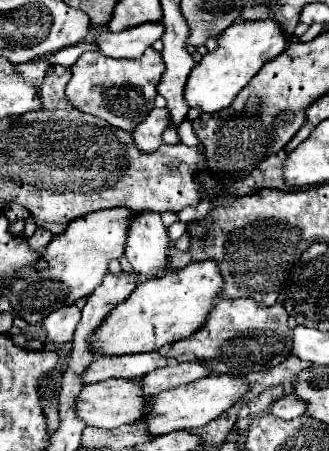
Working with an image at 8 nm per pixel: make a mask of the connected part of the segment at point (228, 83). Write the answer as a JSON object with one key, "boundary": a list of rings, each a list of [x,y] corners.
{"boundary":[[[274,20],[236,22],[218,36],[218,48],[206,52],[202,60],[192,68],[186,82],[184,100],[190,108],[200,108],[202,112],[220,112],[222,108],[228,108],[234,102],[238,92],[258,74],[258,70],[268,60],[276,58],[284,50],[286,40]]]}

